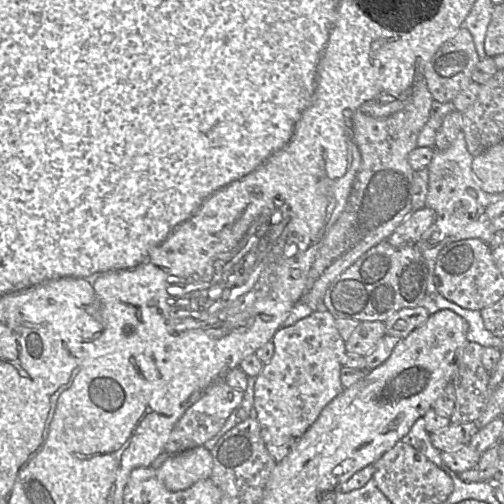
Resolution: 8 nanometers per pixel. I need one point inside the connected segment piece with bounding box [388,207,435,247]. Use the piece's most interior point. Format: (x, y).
(409, 232)

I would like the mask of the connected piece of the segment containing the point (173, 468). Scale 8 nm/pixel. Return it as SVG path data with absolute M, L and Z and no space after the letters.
M199 446L171 455L157 470L164 486L177 492L211 477L213 459L210 449Z

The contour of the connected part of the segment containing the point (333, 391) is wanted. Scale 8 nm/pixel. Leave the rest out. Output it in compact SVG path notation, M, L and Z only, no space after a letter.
M316 310L289 327L281 327L273 336L274 354L253 381L254 416L266 444L281 445L290 438L299 439L316 421L323 409L342 391L340 373L346 354L346 342L341 338L336 320L326 310Z

